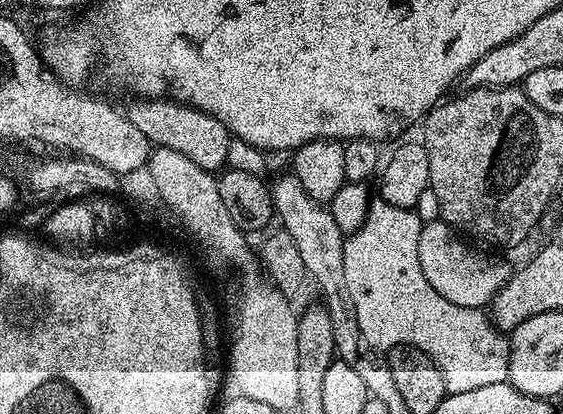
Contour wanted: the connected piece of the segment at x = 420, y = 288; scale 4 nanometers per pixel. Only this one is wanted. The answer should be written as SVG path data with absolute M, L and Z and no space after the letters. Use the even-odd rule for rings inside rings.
M382 199L372 200L368 215L365 217L365 223L361 225L356 233L350 234L346 238L344 243L346 284L354 302L354 310L357 311L357 322L362 340L368 346L371 344L372 347L370 348L375 351L390 351L398 345L412 345L421 351L425 351L425 355L429 355L429 359L433 359L433 363L437 363L437 367L445 379L445 387L448 393L474 391L476 387L489 387L489 383L501 383L507 380L509 375L509 355L511 354L511 343L508 334L504 330L495 328L490 316L483 309L457 307L457 303L449 303L449 299L445 299L445 295L437 295L437 291L433 291L433 287L429 287L429 279L425 279L425 274L421 272L421 259L417 257L417 243L421 240L421 231L425 224L424 218L419 218L417 214L418 212L415 209L397 207L393 203Z

